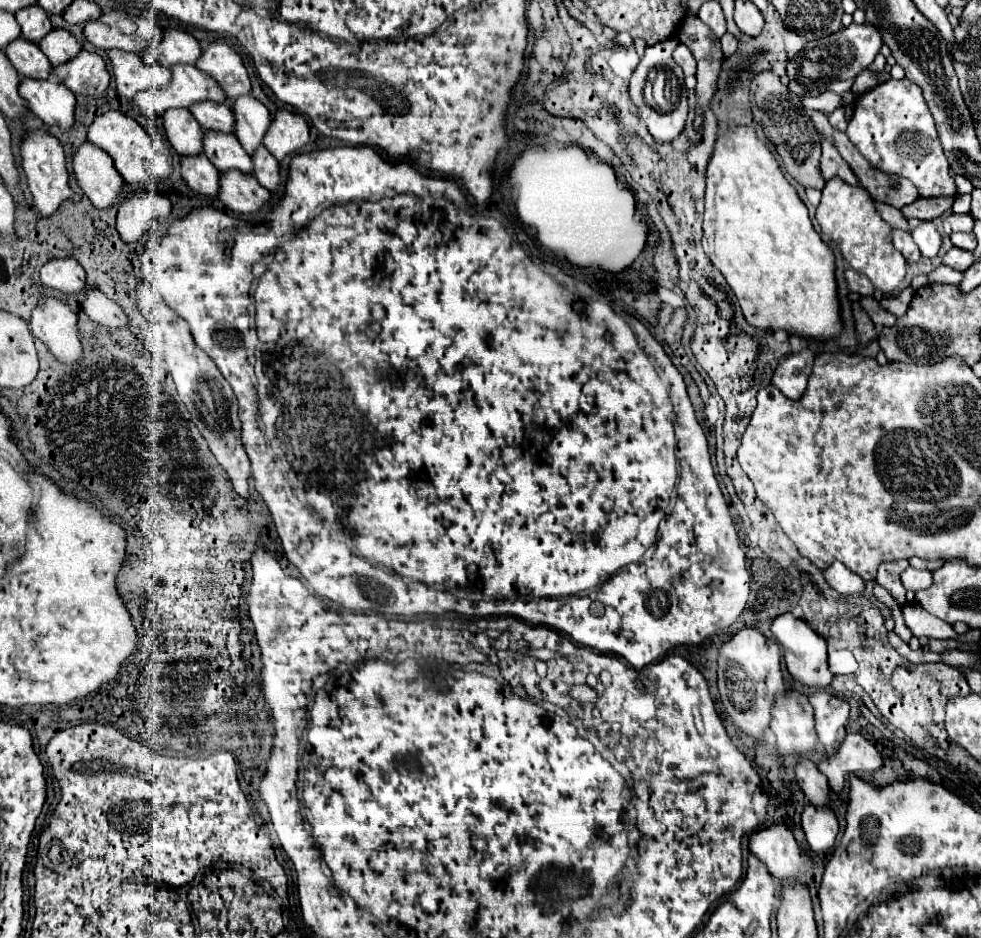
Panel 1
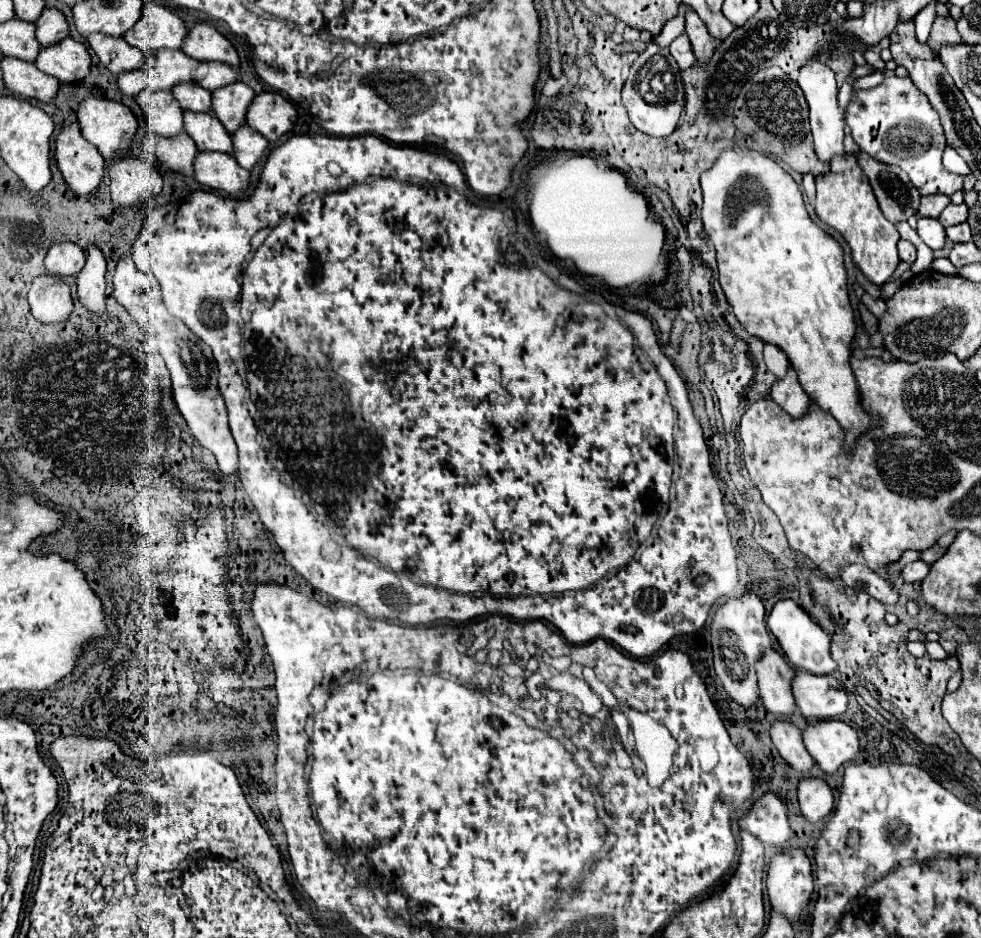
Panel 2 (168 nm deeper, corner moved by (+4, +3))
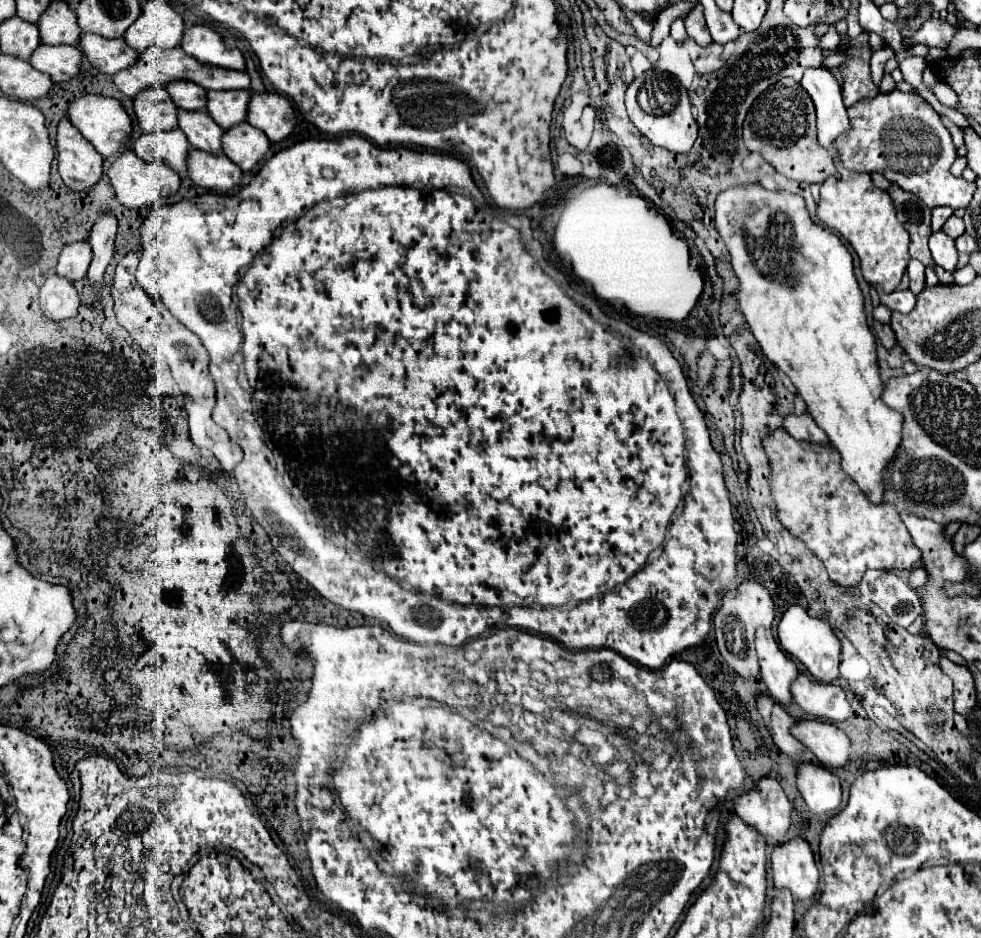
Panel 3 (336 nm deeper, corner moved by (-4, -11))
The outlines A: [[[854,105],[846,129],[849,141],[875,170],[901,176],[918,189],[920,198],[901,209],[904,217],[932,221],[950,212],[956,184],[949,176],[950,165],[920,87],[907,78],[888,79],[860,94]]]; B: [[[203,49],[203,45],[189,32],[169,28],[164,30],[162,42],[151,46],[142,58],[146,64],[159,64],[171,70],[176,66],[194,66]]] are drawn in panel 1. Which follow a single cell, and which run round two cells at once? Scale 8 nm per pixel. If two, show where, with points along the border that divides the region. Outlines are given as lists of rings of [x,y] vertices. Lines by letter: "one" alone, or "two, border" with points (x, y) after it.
A: two, border (953, 196), (942, 195), (920, 198)
B: one

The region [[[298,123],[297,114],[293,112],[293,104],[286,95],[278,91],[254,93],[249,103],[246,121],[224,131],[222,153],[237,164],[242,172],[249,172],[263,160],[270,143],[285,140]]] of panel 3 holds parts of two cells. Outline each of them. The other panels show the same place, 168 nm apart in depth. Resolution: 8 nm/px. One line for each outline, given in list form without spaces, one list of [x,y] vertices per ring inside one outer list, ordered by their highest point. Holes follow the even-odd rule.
[[[278,91],[254,93],[246,121],[262,130],[269,143],[285,140],[299,123],[291,100]]]
[[[247,121],[224,131],[222,153],[244,173],[253,170],[269,148],[267,136]]]

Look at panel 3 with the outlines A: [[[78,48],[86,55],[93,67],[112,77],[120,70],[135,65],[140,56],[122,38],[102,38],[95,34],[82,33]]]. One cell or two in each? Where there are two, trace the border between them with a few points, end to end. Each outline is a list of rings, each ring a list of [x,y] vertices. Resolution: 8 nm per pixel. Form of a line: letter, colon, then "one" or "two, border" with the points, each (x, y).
A: one

